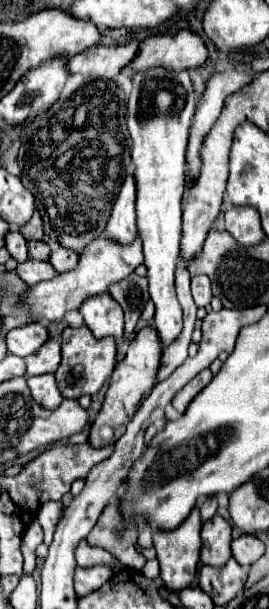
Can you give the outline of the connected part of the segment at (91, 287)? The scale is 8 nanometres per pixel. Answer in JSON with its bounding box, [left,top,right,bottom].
[23,236,143,322]

